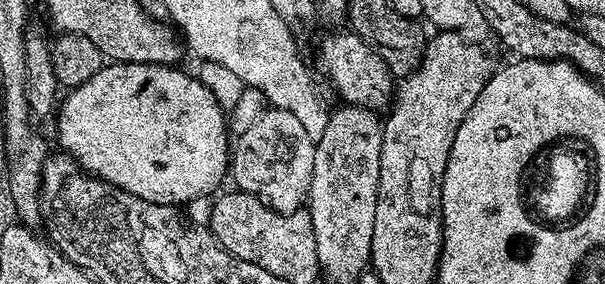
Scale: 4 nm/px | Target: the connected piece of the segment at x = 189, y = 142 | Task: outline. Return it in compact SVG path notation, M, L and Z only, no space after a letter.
M109 62L98 73L94 73L94 77L90 77L90 81L86 81L86 85L78 85L71 88L67 92L68 95L63 96L62 102L58 107L56 119L56 135L60 138L60 143L65 152L77 160L89 175L95 175L97 179L104 179L110 185L114 185L118 189L122 189L126 193L130 193L134 197L142 197L142 201L150 201L151 203L161 203L167 207L173 205L181 205L180 203L188 203L191 199L196 199L199 195L211 196L217 190L219 185L230 171L230 134L229 128L226 126L226 112L217 106L215 99L210 91L200 83L195 74L187 75L181 68L176 65L165 65L163 63L118 63Z

